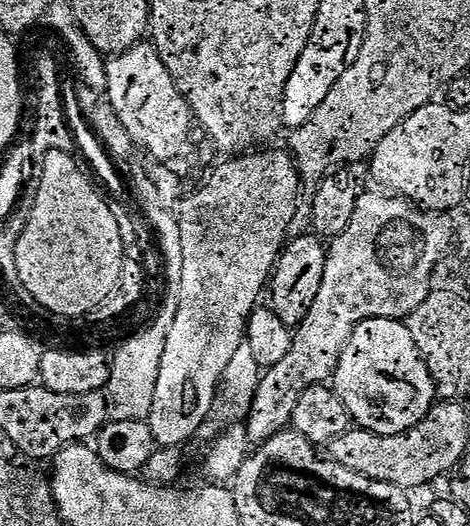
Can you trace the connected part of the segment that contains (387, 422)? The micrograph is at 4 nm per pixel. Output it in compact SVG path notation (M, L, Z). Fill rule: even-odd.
M363 318L355 330L353 326L342 350L333 375L333 389L358 429L381 436L397 436L412 430L435 405L434 382L406 321Z

